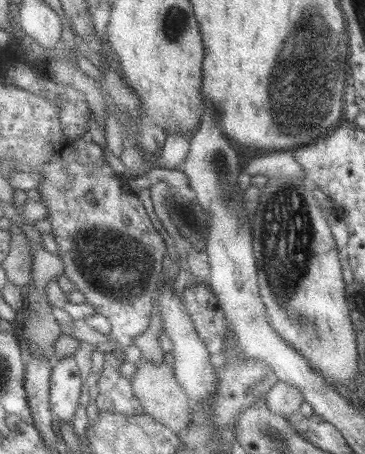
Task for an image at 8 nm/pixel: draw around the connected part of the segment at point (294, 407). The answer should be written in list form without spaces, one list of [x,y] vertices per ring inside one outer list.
[[[278,381],[265,396],[268,409],[272,413],[288,419],[293,413],[299,412],[305,402],[304,395],[294,386]]]

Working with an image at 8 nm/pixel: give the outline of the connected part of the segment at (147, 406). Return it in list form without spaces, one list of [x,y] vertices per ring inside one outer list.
[[[141,358],[137,362],[136,372],[130,379],[134,393],[139,397],[143,413],[154,420],[158,420],[164,426],[171,428],[176,434],[187,429],[187,426],[192,422],[191,402],[186,391],[183,390],[181,384],[176,380],[172,364],[157,363]]]

